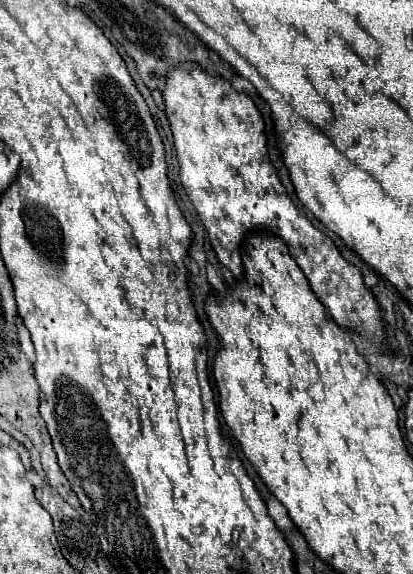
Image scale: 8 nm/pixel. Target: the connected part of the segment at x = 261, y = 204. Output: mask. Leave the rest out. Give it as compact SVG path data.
M181 63L173 67L165 75L165 89L163 89L163 101L165 101L165 115L173 133L173 143L177 151L179 161L179 177L183 183L185 193L189 195L193 207L197 209L197 215L201 223L205 225L209 233L209 241L219 257L219 261L231 269L235 277L243 275L241 267L241 239L251 233L253 229L269 229L277 237L281 237L301 271L311 283L313 293L319 297L319 301L327 307L331 317L341 327L351 327L361 333L367 333L373 341L383 341L383 323L379 321L379 307L375 303L373 293L365 287L361 271L351 265L335 247L331 239L327 239L313 223L299 215L295 203L285 193L285 187L281 185L275 167L269 161L267 155L267 139L263 135L265 123L253 101L245 93L237 93L231 89L229 81L221 77L213 77L205 73L197 63Z

